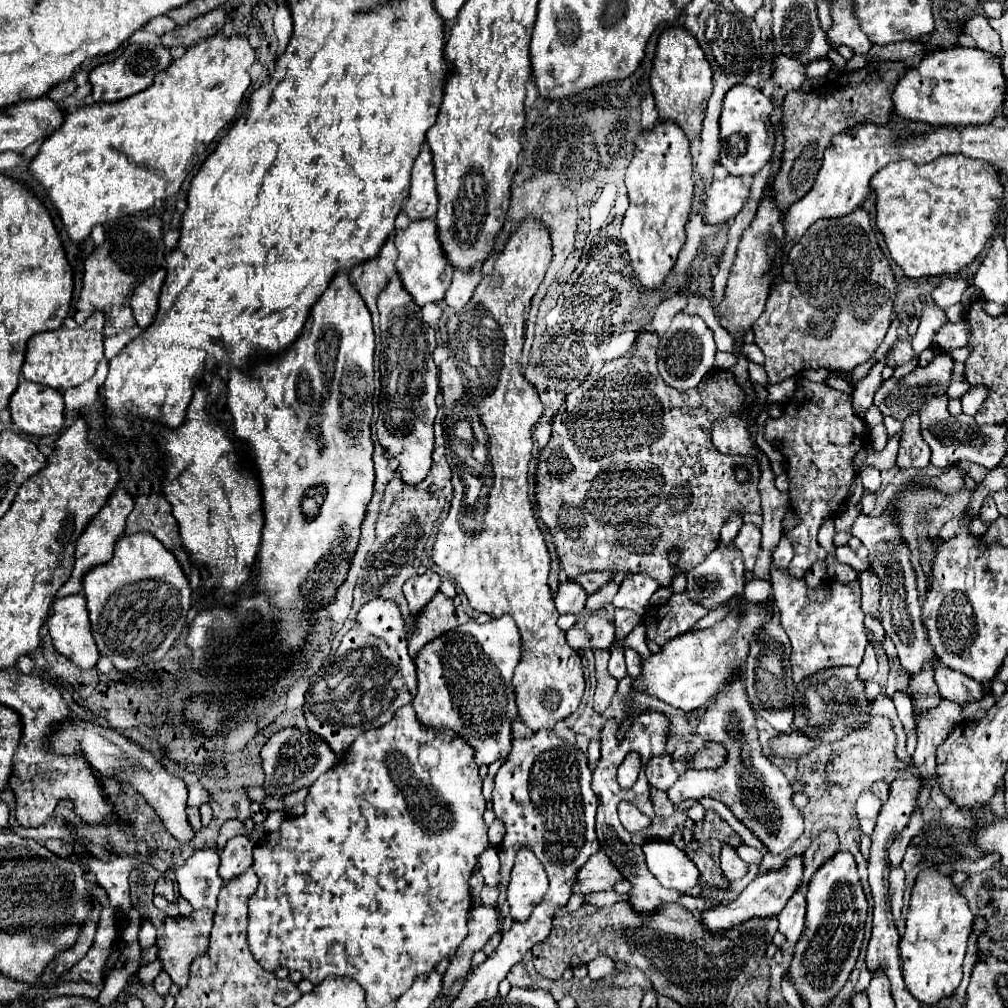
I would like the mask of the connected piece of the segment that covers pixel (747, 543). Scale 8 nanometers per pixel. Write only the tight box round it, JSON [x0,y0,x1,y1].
[734,525,760,571]

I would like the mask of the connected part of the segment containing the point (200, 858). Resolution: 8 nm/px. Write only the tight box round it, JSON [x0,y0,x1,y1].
[176,849,222,909]

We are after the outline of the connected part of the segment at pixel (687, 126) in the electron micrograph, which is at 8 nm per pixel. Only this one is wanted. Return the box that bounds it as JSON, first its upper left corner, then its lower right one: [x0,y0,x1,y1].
[650,27,712,141]

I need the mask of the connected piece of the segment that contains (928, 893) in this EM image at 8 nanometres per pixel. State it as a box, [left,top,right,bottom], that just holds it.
[900,865,974,1005]

